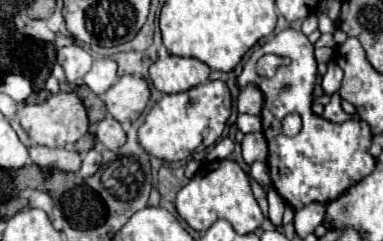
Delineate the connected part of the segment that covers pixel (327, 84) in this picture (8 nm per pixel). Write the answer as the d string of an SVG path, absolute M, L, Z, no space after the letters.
M328 63L328 71L326 75L322 77L322 89L326 95L332 95L340 89L340 83L342 83L342 69L336 65L336 63Z

